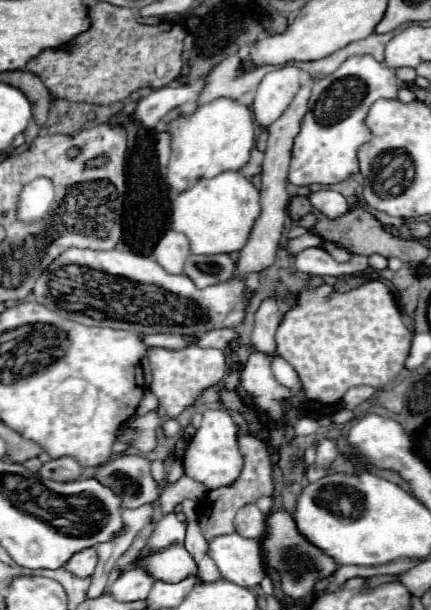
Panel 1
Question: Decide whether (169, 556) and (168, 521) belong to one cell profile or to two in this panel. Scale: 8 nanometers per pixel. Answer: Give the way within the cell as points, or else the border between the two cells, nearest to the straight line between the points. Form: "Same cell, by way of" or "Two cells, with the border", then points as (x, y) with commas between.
Two cells, with the border (141, 553), (148, 554), (149, 552), (164, 547), (168, 547), (168, 545), (172, 545), (172, 543), (184, 542)

